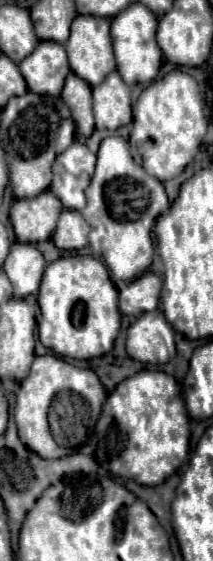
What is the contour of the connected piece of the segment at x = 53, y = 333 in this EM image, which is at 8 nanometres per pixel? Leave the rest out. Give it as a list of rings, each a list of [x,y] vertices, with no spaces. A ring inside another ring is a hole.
[[[90,255],[60,257],[44,271],[38,291],[42,321],[38,325],[40,343],[54,349],[60,357],[94,359],[106,355],[114,347],[120,331],[118,291],[106,271],[106,265]]]

